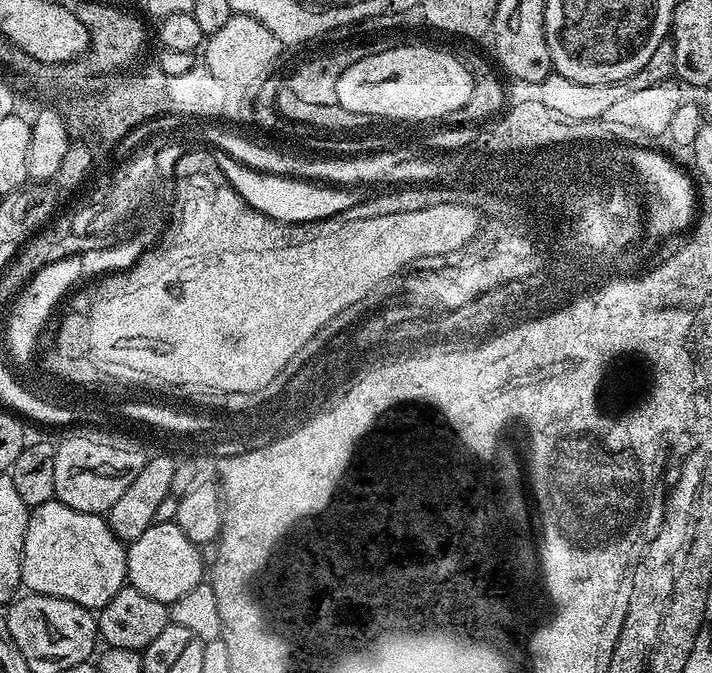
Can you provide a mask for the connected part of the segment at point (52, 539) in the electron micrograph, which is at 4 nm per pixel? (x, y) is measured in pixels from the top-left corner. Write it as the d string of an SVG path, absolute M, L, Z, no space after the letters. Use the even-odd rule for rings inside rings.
M53 498L29 511L20 578L23 587L29 593L68 599L70 602L77 603L78 606L99 610L126 587L128 550L125 541L117 538L112 527L108 525L107 519L101 513L74 510L61 500Z

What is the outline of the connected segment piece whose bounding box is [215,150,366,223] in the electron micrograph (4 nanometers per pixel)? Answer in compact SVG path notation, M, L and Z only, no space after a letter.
M217 151L215 158L222 174L242 194L242 198L254 210L266 214L275 220L284 220L286 223L310 223L315 220L330 218L358 206L365 199L366 192L360 186L329 186L324 182L313 182L311 179L297 179L294 176L279 176L271 172L255 172L247 168L240 160L231 156L231 151Z

